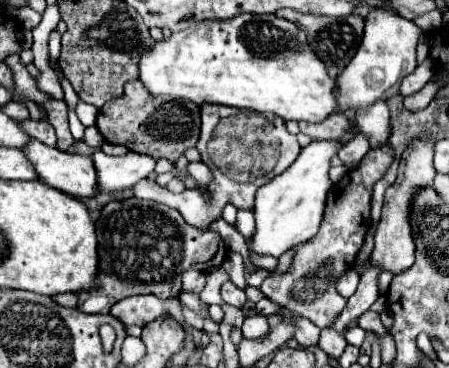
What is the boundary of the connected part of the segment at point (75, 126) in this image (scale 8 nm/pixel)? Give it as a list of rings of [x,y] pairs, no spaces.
[[[68,107],[68,121],[70,121],[70,131],[72,131],[74,139],[76,139],[76,141],[80,141],[80,139],[84,137],[84,125],[78,121],[78,117],[76,117],[74,109],[70,109],[70,107]]]

